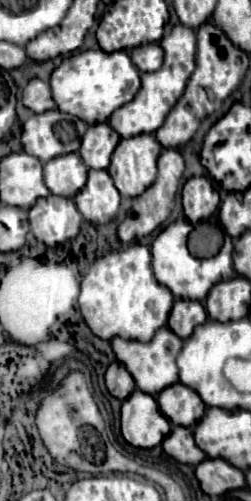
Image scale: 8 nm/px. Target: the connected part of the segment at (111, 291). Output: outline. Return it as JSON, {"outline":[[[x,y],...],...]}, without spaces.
{"outline":[[[134,244],[122,252],[106,254],[90,266],[88,274],[82,278],[78,304],[88,328],[98,338],[112,340],[114,336],[120,336],[126,340],[148,342],[158,328],[166,326],[174,296],[156,282],[150,248]]]}

